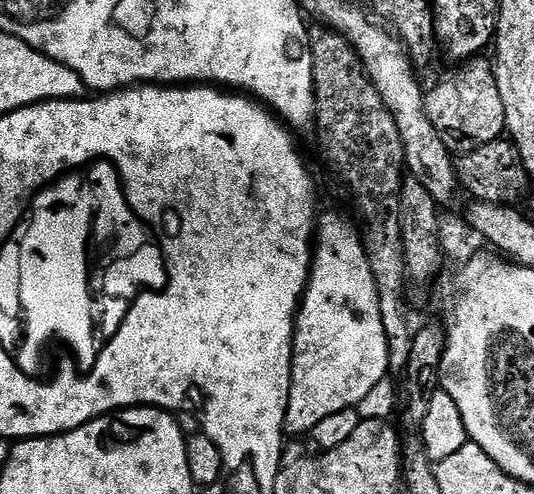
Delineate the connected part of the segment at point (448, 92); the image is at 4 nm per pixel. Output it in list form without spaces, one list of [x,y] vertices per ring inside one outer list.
[[[475,60],[470,63],[471,70],[464,74],[459,74],[456,78],[451,78],[448,82],[440,84],[436,90],[431,90],[427,94],[427,99],[421,102],[421,109],[427,113],[429,120],[433,120],[433,128],[437,132],[446,136],[452,143],[471,142],[472,147],[484,146],[490,142],[500,141],[507,134],[507,117],[505,116],[505,104],[501,104],[501,96],[497,92],[497,80],[494,69],[489,68],[483,60]]]

